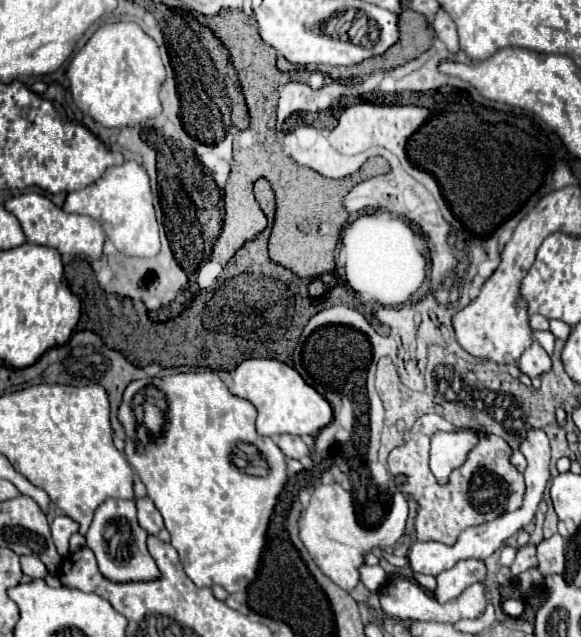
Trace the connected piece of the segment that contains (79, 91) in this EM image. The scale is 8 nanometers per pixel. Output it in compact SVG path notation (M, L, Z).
M122 21L100 27L72 57L66 75L76 107L104 127L134 127L162 113L158 91L166 71L156 41L136 23Z

